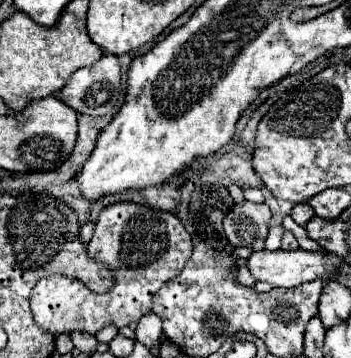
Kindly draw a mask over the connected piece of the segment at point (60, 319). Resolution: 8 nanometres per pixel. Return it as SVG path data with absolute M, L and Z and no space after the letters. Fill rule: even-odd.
M135 202L109 204L99 214L87 250L117 270L115 290L111 290L111 294L95 294L77 278L59 274L43 278L37 282L31 296L35 322L47 328L53 336L75 330L97 334L107 324L115 324L117 328L129 326L143 314L151 312L153 294L171 278L181 274L183 266L191 258L191 248L191 236L175 214Z

